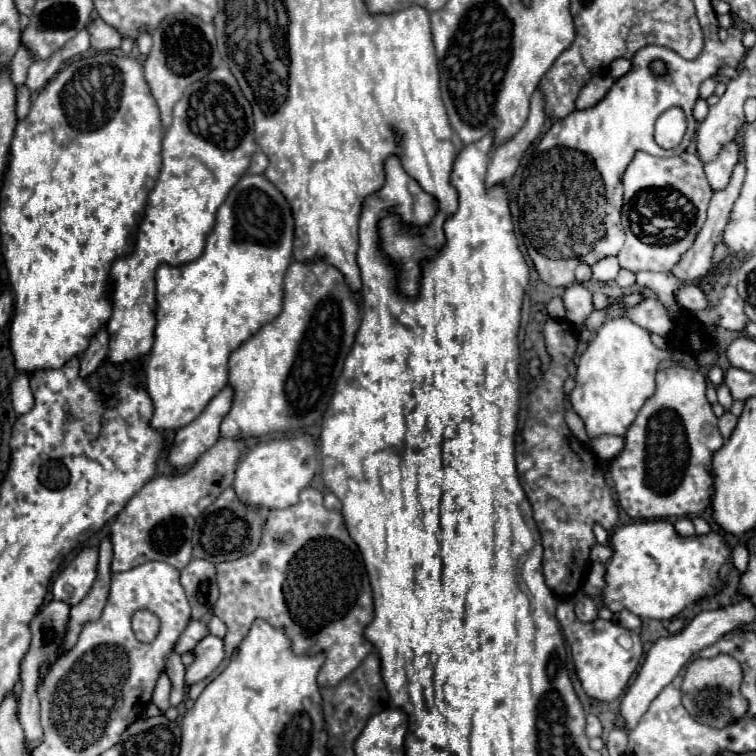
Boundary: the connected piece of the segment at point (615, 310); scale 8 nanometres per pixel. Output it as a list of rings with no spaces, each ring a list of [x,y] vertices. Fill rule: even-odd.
[[[597,292],[597,294],[593,296],[595,308],[597,308],[597,310],[603,310],[609,320],[611,320],[611,318],[625,316],[625,310],[627,310],[627,308],[633,308],[633,306],[639,304],[641,300],[645,300],[645,294],[641,294],[641,292],[623,294],[623,296],[619,296],[619,298],[613,298],[613,296],[607,296],[607,294],[601,294],[601,292]]]

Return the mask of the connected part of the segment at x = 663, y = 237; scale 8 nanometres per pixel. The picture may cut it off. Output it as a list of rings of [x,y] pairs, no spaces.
[[[637,152],[623,174],[623,186],[625,198],[621,222],[627,238],[617,254],[621,268],[629,268],[631,272],[669,272],[681,254],[693,244],[705,222],[705,210],[711,198],[703,162],[689,152],[669,158]]]

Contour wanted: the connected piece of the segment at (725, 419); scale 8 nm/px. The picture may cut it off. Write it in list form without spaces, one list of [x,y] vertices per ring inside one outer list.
[[[725,412],[725,414],[719,418],[719,432],[721,432],[721,436],[723,436],[725,440],[731,436],[731,432],[733,432],[735,426],[737,426],[737,416],[735,416],[735,414]]]

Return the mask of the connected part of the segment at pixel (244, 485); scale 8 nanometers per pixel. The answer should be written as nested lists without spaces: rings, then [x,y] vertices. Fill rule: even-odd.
[[[311,436],[287,438],[287,440],[269,440],[257,444],[241,460],[235,472],[233,488],[243,504],[259,510],[287,508],[299,502],[299,492],[311,482],[317,470],[317,450]]]

